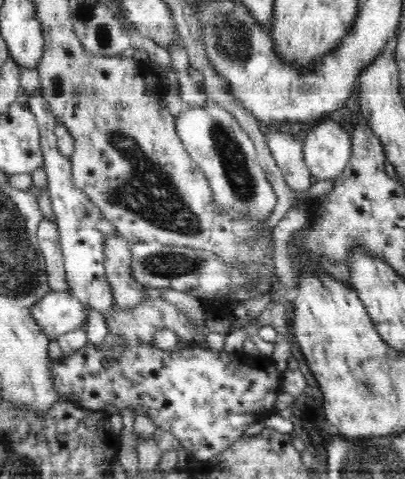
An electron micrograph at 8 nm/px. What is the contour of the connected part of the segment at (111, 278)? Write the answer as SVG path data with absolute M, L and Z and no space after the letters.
M107 235L104 239L105 275L114 295L114 304L120 309L131 309L148 299L142 286L130 274L132 264L130 242L122 235Z

